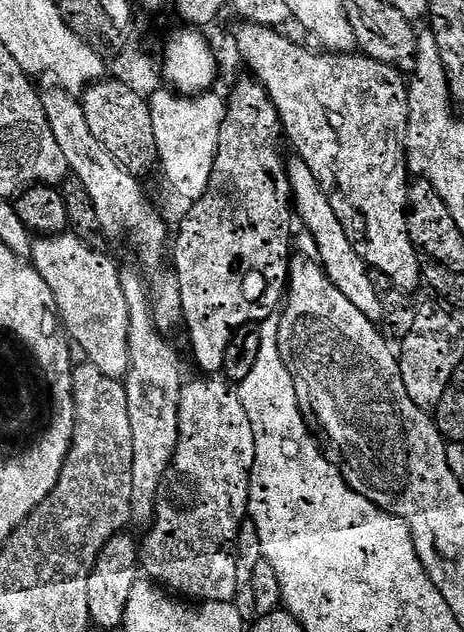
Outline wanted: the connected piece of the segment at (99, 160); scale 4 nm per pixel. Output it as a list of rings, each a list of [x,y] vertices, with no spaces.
[[[57,89],[49,92],[51,93],[46,92],[42,96],[44,113],[55,134],[55,141],[63,150],[63,157],[67,160],[72,176],[83,183],[91,197],[102,236],[108,242],[124,243],[126,251],[133,257],[121,269],[121,282],[125,298],[130,304],[130,312],[136,318],[145,317],[149,313],[151,302],[151,315],[161,332],[169,333],[179,329],[184,322],[182,297],[176,276],[166,265],[169,234],[167,235],[167,225],[162,215],[147,197],[142,187],[144,184],[119,167],[103,143],[91,134],[81,101],[76,96]]]

